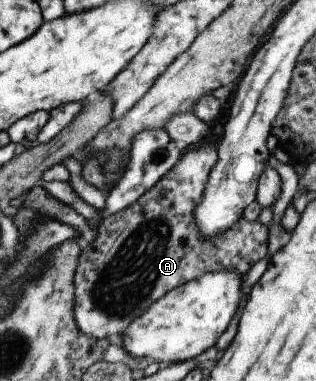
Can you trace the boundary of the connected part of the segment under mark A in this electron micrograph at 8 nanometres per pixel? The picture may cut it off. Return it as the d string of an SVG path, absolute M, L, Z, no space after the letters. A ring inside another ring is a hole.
M204 141L186 150L180 156L180 161L150 191L146 191L128 209L104 219L100 227L96 228L96 239L82 246L80 261L74 274L74 317L82 333L98 340L122 334L136 317L140 317L150 305L175 287L210 272L236 271L242 277L253 265L266 257L269 231L268 226L260 222L238 220L228 231L214 239L204 239L198 232L194 209L202 201L202 193L216 160L217 146L211 141Z

